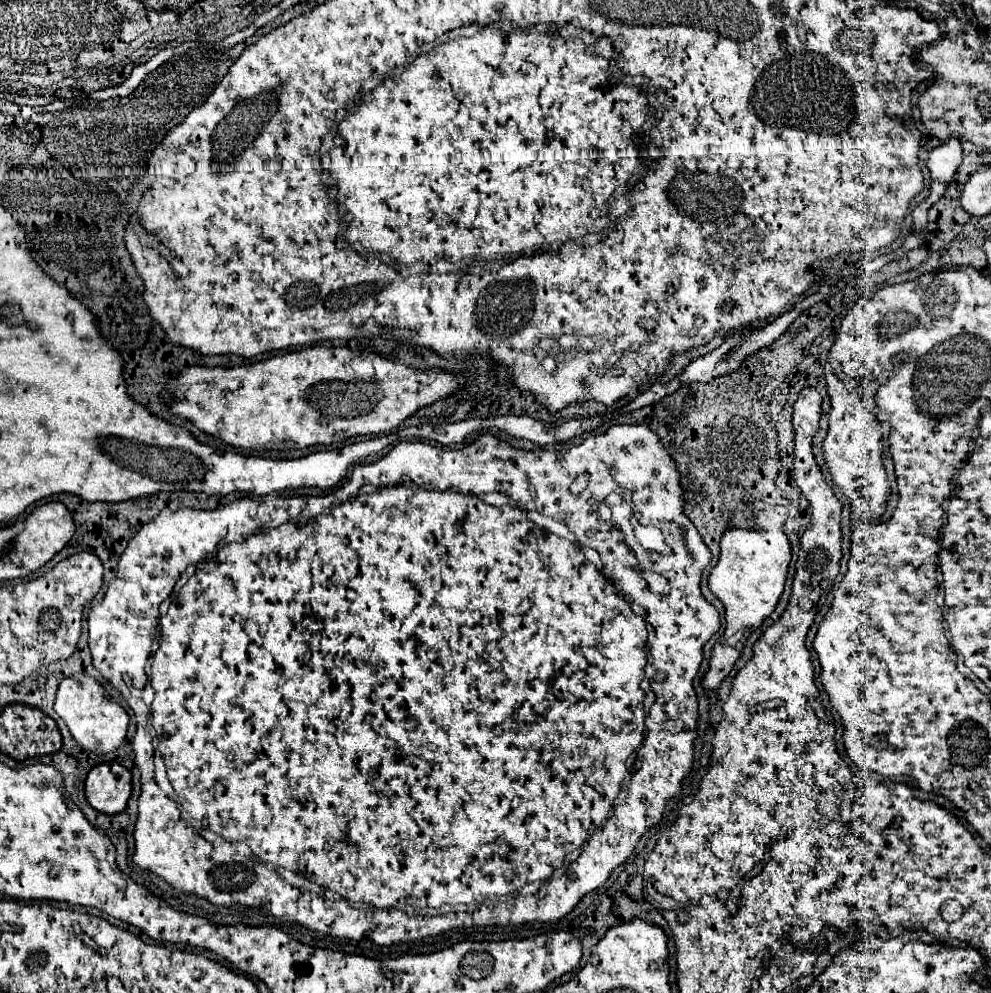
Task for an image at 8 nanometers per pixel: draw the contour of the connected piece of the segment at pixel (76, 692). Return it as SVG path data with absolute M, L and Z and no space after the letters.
M75 673L59 683L55 697L55 711L67 723L77 743L81 743L91 753L97 755L111 753L125 741L129 725L127 711L119 703L107 699L105 689L99 685L99 681L87 673Z

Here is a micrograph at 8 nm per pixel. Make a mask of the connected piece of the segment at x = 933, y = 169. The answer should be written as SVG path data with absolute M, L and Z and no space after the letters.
M949 139L929 153L927 169L931 173L931 195L927 199L943 197L961 161L963 161L963 149L957 139Z

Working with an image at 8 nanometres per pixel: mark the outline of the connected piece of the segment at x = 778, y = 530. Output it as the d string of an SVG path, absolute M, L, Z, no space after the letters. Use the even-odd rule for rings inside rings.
M754 511L755 527L751 529L727 529L720 541L720 556L711 571L709 587L719 595L725 605L727 627L723 637L713 647L709 671L703 677L703 689L719 689L721 681L729 675L735 661L741 657L747 637L775 611L777 601L784 591L788 567L792 558L789 539L783 533L783 520L775 511ZM721 573L725 575L721 579Z

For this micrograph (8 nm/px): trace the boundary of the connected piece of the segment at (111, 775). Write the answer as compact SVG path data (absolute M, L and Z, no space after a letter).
M119 763L93 767L85 781L85 795L93 809L107 815L121 813L131 797L131 771Z

